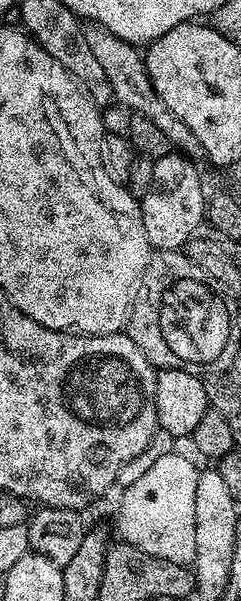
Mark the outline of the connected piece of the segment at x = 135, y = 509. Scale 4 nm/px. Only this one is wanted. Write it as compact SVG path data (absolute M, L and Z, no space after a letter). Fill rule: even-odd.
M180 452L155 460L134 484L124 488L120 494L120 515L116 518L119 537L150 556L170 560L179 566L188 566L194 560L194 492L198 489L199 475L198 466Z

